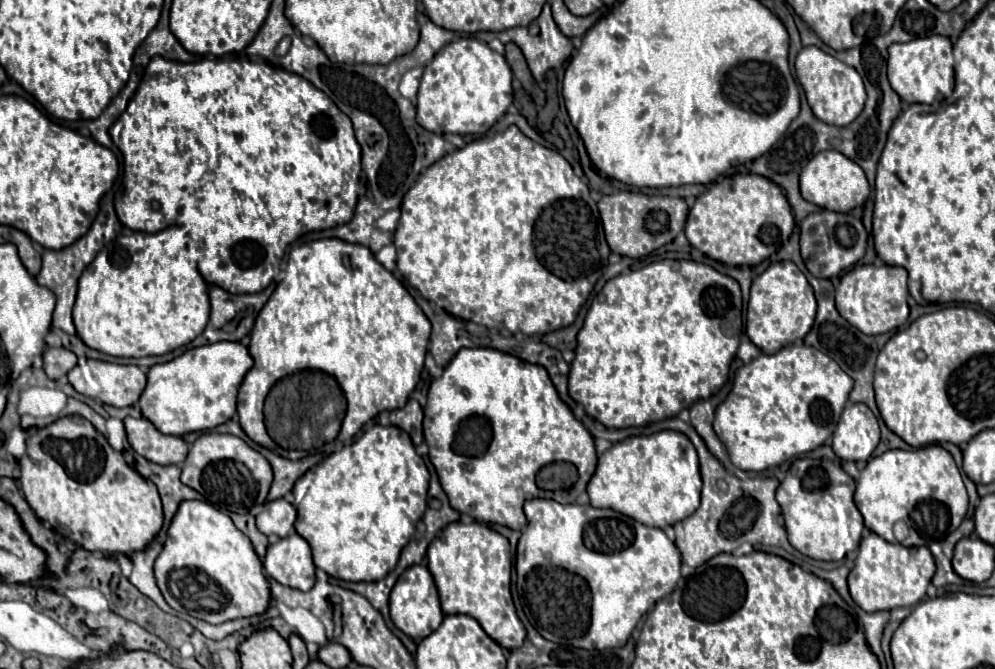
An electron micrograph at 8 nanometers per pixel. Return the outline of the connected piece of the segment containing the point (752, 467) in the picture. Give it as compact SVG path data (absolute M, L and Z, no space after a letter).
M792 344L774 355L762 353L758 359L742 365L734 375L732 391L716 409L714 431L724 443L732 463L744 471L764 471L792 457L820 447L836 429L840 413L848 401L852 379L822 351L803 344Z

